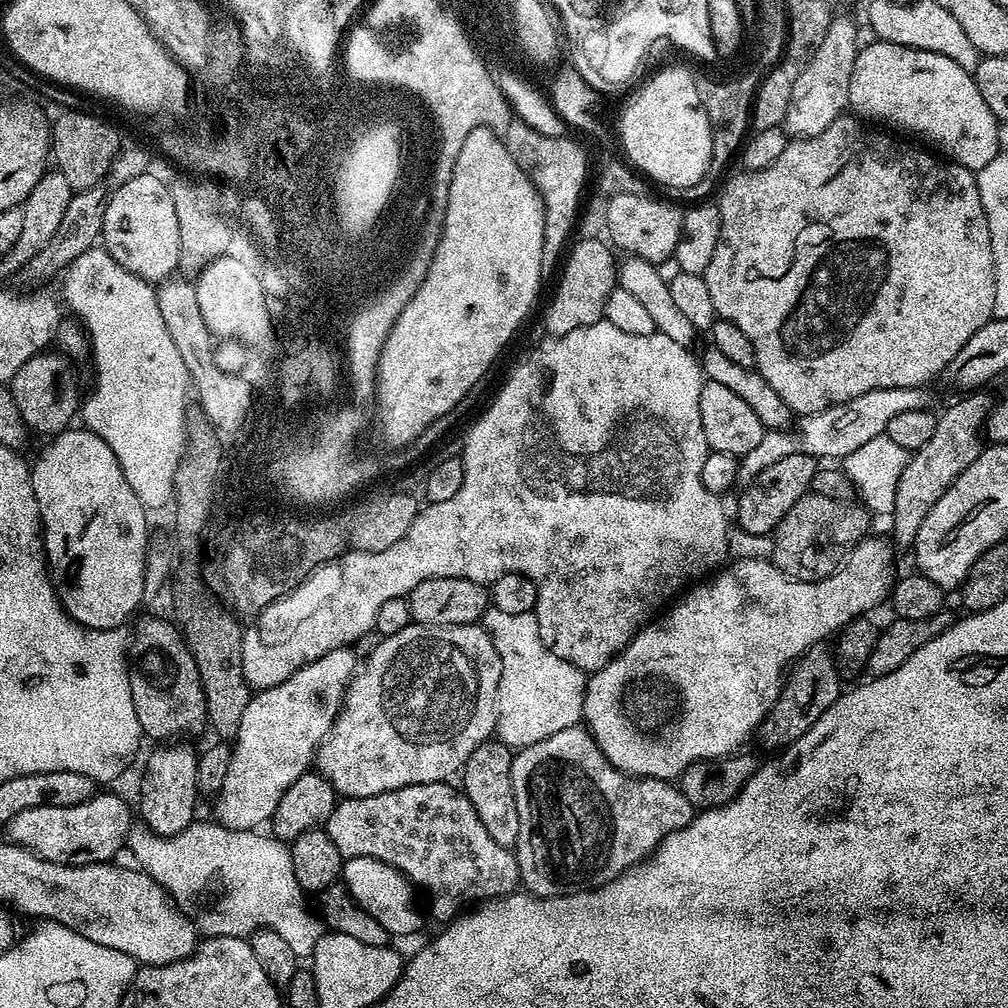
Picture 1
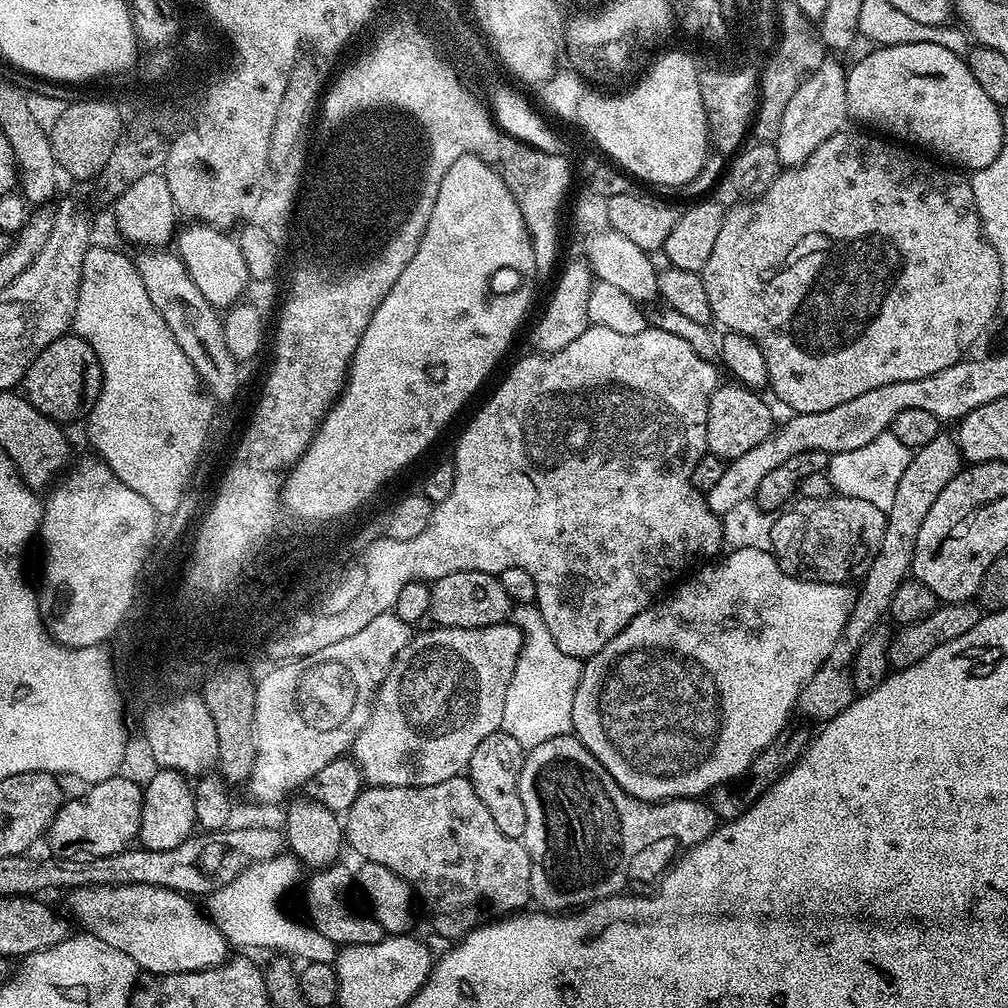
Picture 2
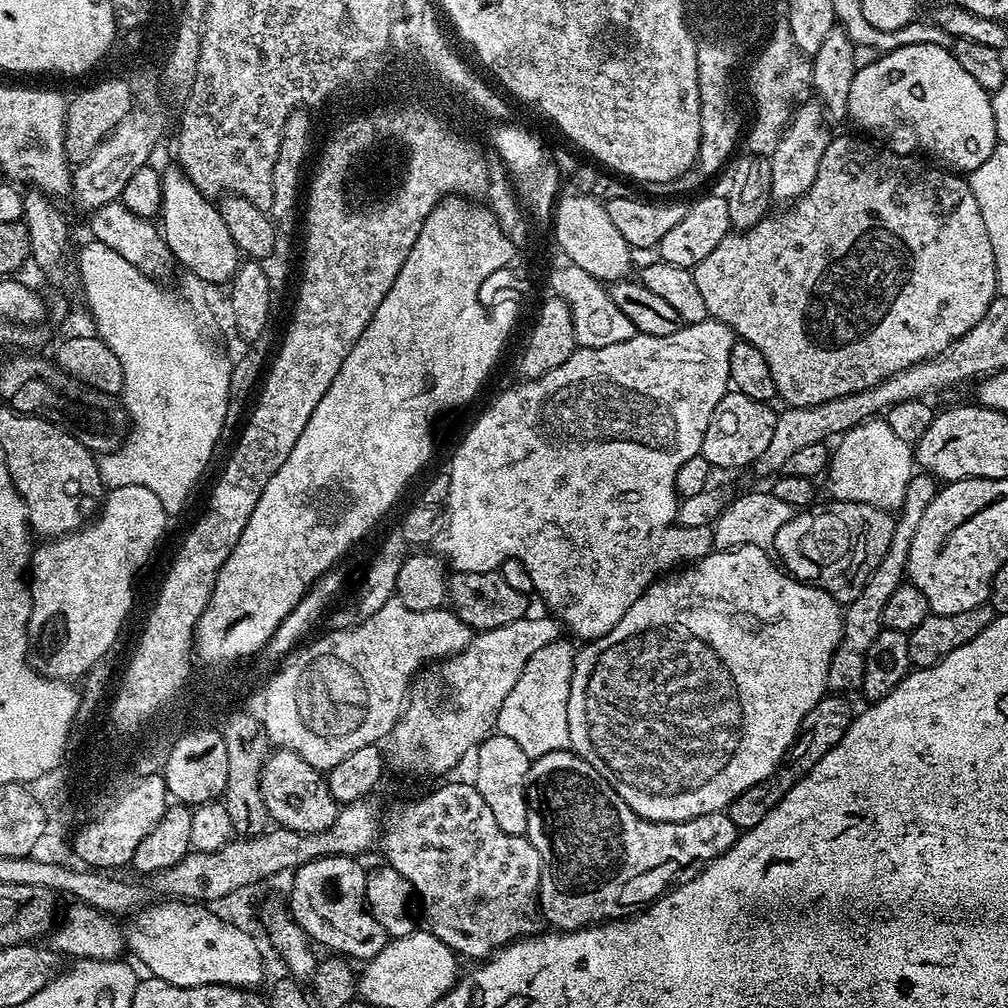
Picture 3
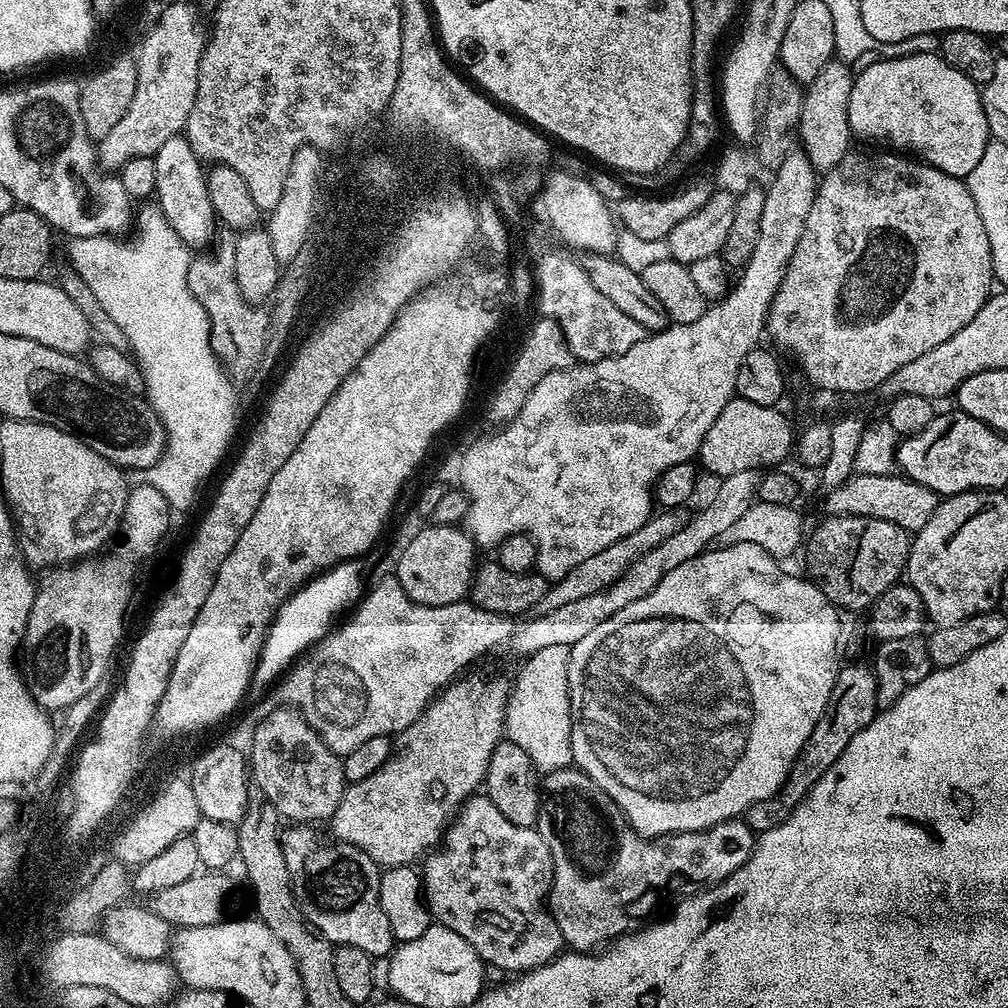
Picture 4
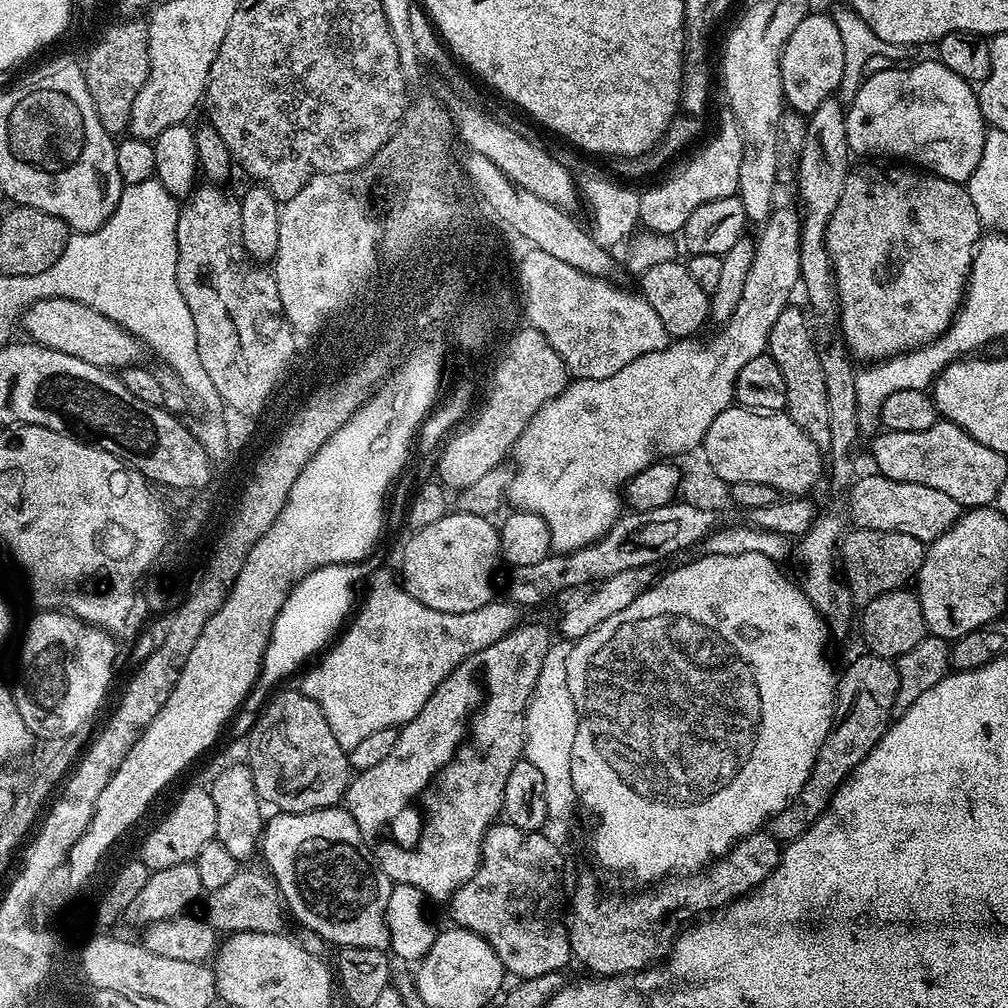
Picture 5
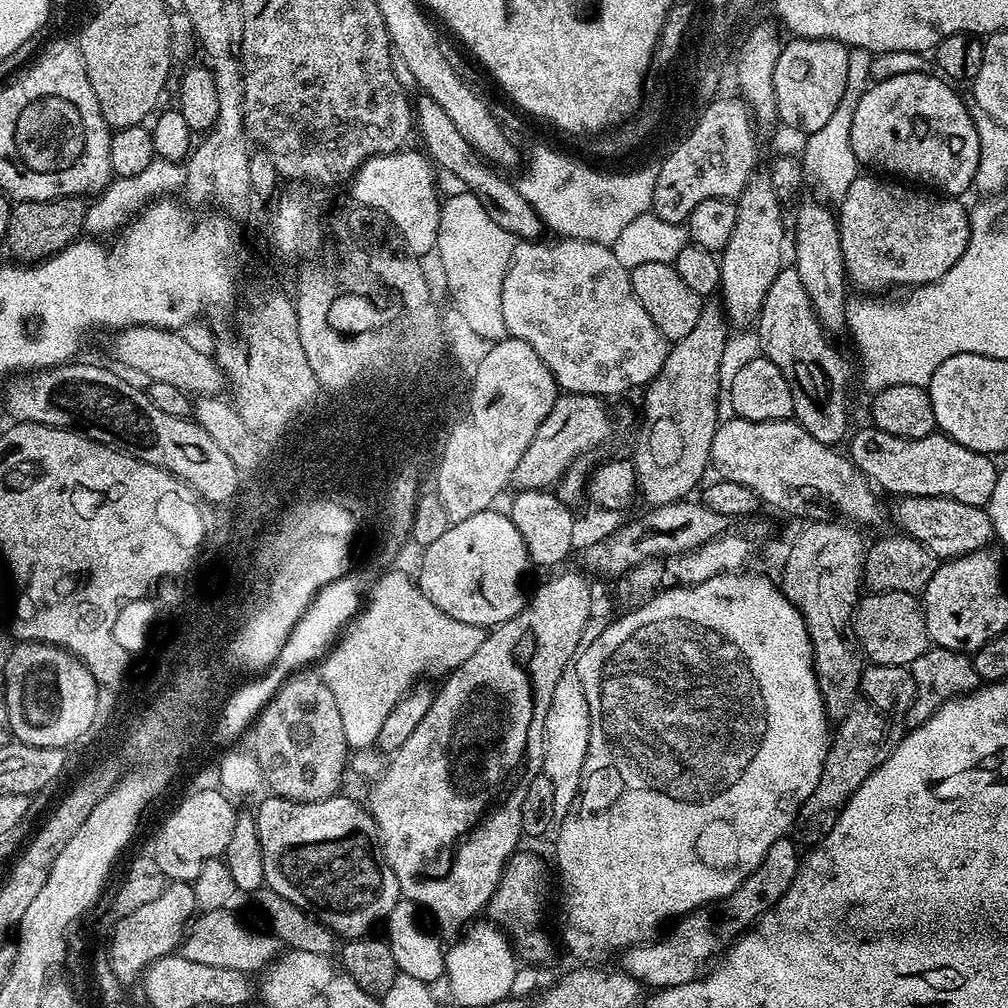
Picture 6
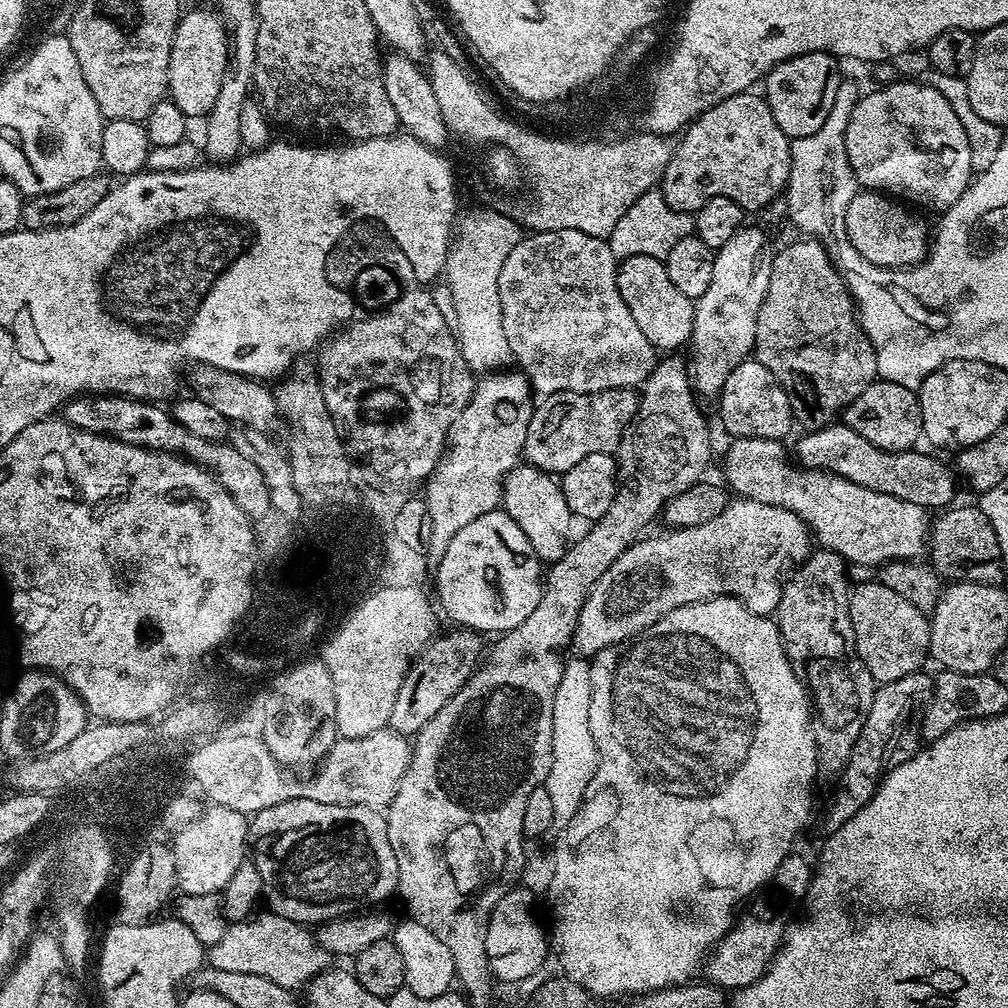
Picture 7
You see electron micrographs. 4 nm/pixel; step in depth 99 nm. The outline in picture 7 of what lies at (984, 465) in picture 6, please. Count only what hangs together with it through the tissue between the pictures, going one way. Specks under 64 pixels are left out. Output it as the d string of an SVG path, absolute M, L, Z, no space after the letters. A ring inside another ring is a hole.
M843 422L814 428L803 434L805 436L796 444L796 452L794 448L794 456L805 468L833 472L850 482L858 482L858 486L914 502L929 510L947 509L955 501L952 499L956 496L957 473L951 463L943 464L936 456L927 456L921 450L887 452L874 446L874 442L868 442L862 434L850 430L850 426Z

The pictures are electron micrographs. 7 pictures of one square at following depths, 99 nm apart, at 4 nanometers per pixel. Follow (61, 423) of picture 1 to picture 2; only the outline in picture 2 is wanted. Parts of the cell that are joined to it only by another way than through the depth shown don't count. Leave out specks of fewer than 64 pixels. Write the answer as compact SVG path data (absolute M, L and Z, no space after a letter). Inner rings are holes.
M65 334L48 346L37 357L30 362L26 369L22 381L23 395L37 408L44 416L48 416L57 422L64 420L76 420L91 404L96 400L97 394L102 386L100 377L100 359L94 354L90 342L86 342L81 336L75 334Z

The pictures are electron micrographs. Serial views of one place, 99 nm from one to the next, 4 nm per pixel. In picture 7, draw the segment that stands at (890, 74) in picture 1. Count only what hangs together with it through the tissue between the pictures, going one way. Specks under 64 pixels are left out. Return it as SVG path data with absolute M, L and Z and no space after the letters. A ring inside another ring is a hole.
M919 82L885 84L875 90L877 92L869 96L868 93L861 95L856 101L844 135L846 158L850 158L857 185L861 189L883 192L913 205L921 204L924 208L946 210L956 204L968 189L974 173L970 162L970 142L962 122L958 122L958 114L954 114L954 106L950 106L950 102L942 98L938 90Z

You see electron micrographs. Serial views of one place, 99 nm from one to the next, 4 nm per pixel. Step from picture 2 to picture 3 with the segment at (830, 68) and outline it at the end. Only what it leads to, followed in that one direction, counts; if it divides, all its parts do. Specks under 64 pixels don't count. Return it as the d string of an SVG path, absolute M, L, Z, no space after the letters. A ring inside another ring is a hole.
M805 101L793 113L791 123L770 157L771 197L775 203L793 203L813 185L818 166L821 165L822 154L825 153L830 139L825 125L827 126L826 113L819 101Z

